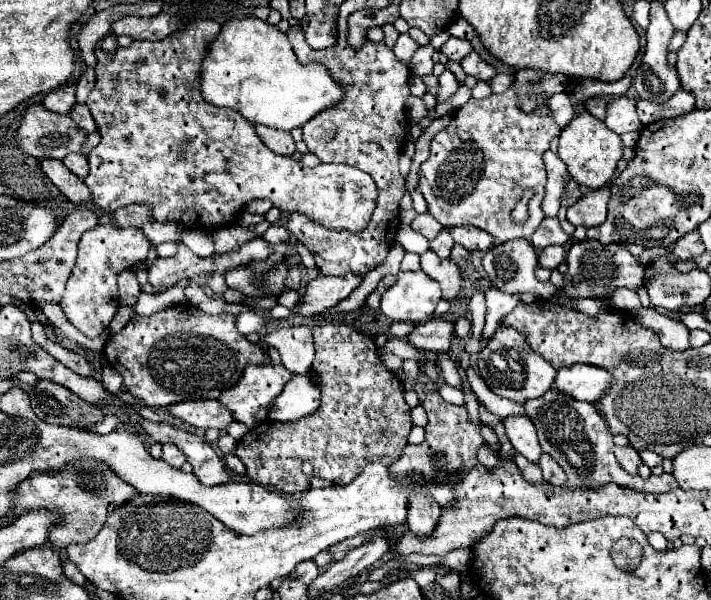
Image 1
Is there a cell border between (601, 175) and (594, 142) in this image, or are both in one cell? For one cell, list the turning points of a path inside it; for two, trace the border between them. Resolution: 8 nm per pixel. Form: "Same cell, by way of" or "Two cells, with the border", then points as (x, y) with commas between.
Same cell, by way of (601, 172)

